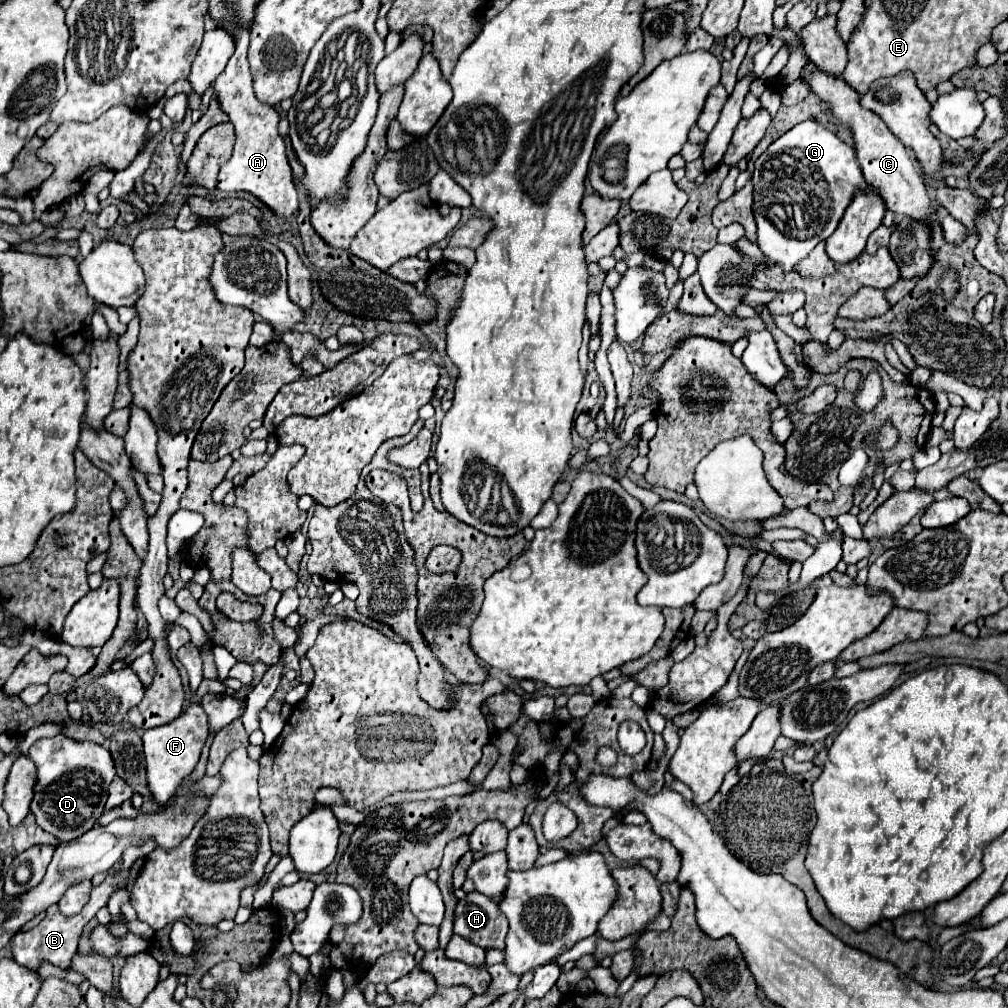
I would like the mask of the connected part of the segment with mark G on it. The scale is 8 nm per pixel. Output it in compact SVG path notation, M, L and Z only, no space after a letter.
M814 119L798 123L796 127L786 131L756 159L752 183L754 217L758 225L756 245L768 261L780 263L784 271L792 271L792 267L800 259L804 259L820 241L826 241L836 231L848 203L854 199L856 189L866 189L866 181L856 161L854 147L840 141L832 131L828 131Z

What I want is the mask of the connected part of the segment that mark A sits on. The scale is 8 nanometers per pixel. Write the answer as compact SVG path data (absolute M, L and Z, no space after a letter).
M238 29L236 51L230 57L226 69L214 81L216 99L224 113L228 113L230 123L236 127L236 151L232 159L222 165L216 189L220 191L246 191L272 209L278 217L286 219L298 209L298 191L292 179L292 169L286 159L286 143L278 133L280 115L272 105L256 99L252 89L252 75L248 69L246 53L250 43L250 31Z

